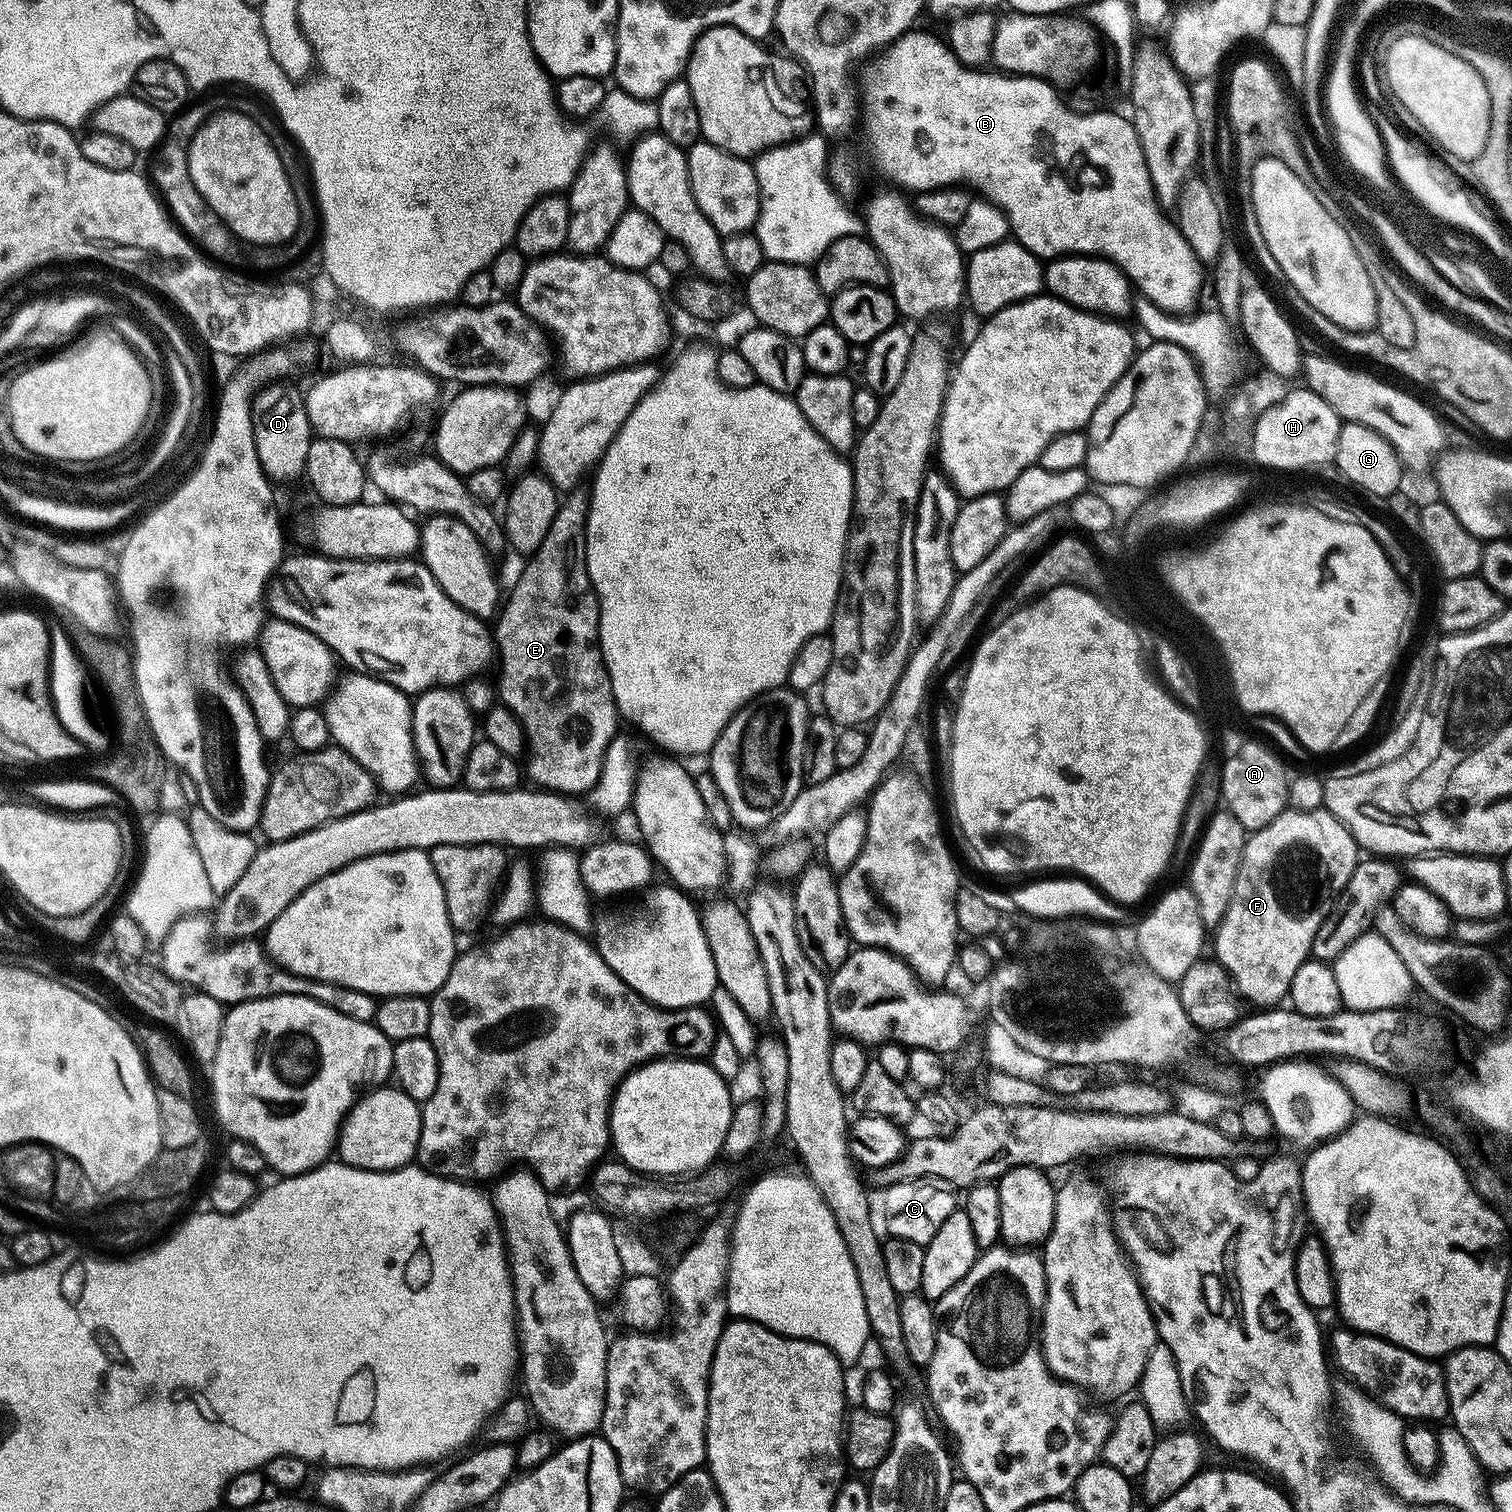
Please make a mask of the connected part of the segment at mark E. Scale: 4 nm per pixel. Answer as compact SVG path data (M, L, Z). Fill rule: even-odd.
M577 486L567 493L568 496L559 501L554 514L554 522L550 522L550 530L546 530L546 538L542 538L542 546L527 557L524 569L520 572L520 577L516 580L516 585L512 588L512 593L507 593L494 623L494 648L498 653L498 664L500 660L500 680L498 679L498 700L503 707L508 708L520 720L520 725L524 728L526 737L526 776L533 780L533 785L544 790L551 790L561 794L587 794L592 791L599 780L599 774L603 766L603 758L613 739L618 735L616 720L618 713L614 702L614 690L610 686L610 674L604 665L602 650L600 649L600 607L596 592L592 589L590 574L586 566L586 522L588 521L588 497L587 491L583 492L583 487Z

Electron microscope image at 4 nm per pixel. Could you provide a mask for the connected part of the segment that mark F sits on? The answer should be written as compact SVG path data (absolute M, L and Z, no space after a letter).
M1319 808L1313 812L1285 810L1282 814L1278 814L1278 818L1274 818L1274 822L1270 822L1264 828L1255 829L1245 839L1238 878L1234 882L1234 894L1230 898L1230 906L1222 918L1220 927L1215 929L1214 932L1214 936L1216 936L1216 953L1214 953L1214 956L1231 975L1237 991L1246 1000L1248 998L1252 1003L1256 1004L1254 1006L1276 1006L1283 1001L1280 999L1285 999L1288 996L1294 974L1298 974L1298 966L1302 966L1305 960L1312 956L1314 934L1318 934L1320 927L1333 915L1336 901L1339 900L1344 887L1350 882L1350 874L1354 874L1358 863L1356 852L1358 853L1358 845L1355 838L1352 837L1352 832L1338 817L1330 814L1324 808Z

